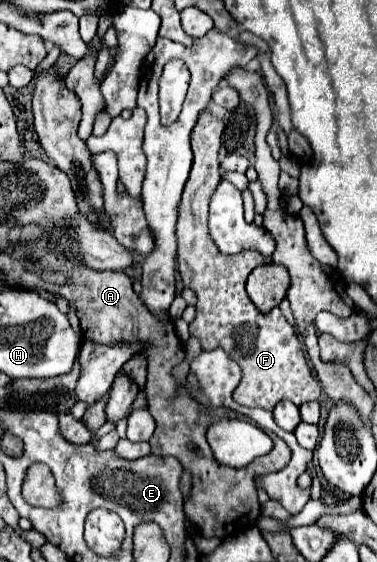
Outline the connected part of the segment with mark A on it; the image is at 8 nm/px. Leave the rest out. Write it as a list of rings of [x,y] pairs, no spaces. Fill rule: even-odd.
[[[54,239],[50,243],[36,243],[30,245],[32,253],[38,257],[38,263],[46,271],[60,271],[68,279],[68,289],[56,289],[62,297],[68,299],[70,305],[76,307],[80,329],[86,339],[100,345],[114,345],[114,343],[148,343],[140,355],[148,361],[148,383],[146,383],[146,399],[148,399],[148,411],[152,413],[156,421],[156,431],[150,439],[152,453],[160,457],[176,457],[186,471],[192,475],[192,491],[188,499],[184,501],[184,513],[190,523],[200,531],[204,537],[218,537],[226,539],[238,531],[244,531],[252,525],[256,525],[260,517],[260,503],[256,495],[254,475],[260,471],[280,471],[290,461],[290,449],[288,445],[272,435],[274,449],[270,455],[258,457],[254,463],[250,463],[246,469],[230,469],[226,465],[220,465],[206,441],[206,427],[222,417],[224,407],[210,409],[198,403],[194,397],[190,397],[182,385],[172,375],[172,369],[184,361],[184,347],[176,335],[174,321],[170,315],[156,317],[148,311],[144,301],[134,293],[132,281],[126,273],[120,271],[94,271],[78,259],[70,259],[70,253],[74,247],[62,247]],[[56,249],[62,249],[64,253],[56,253]]]

